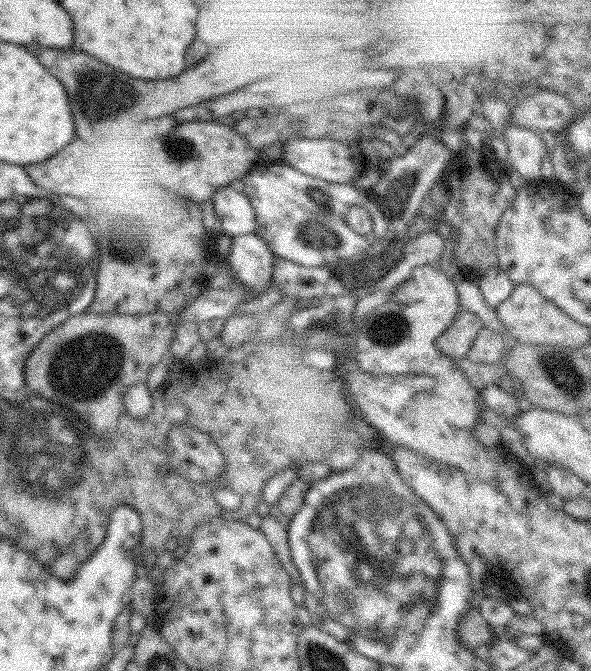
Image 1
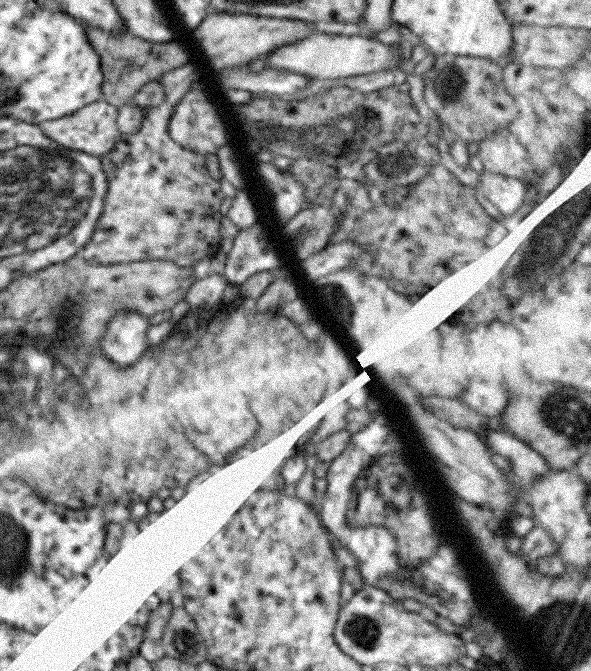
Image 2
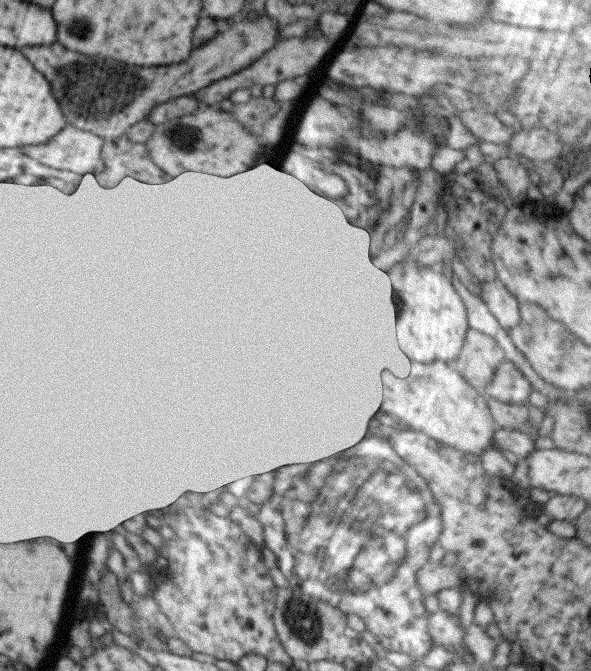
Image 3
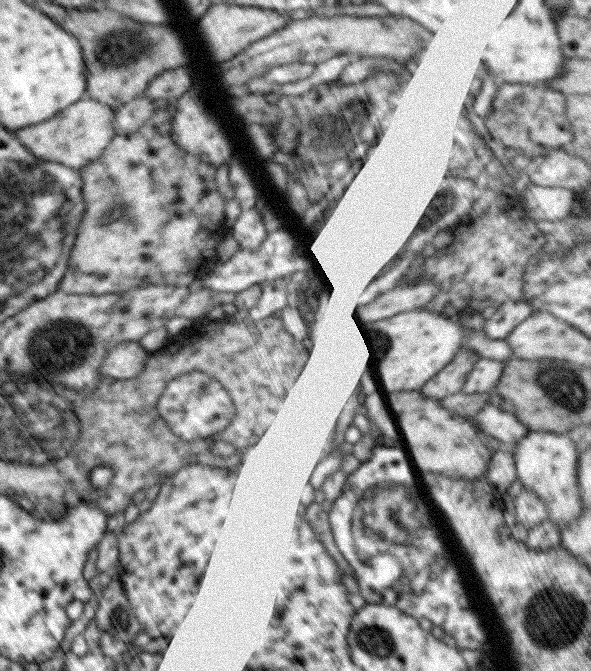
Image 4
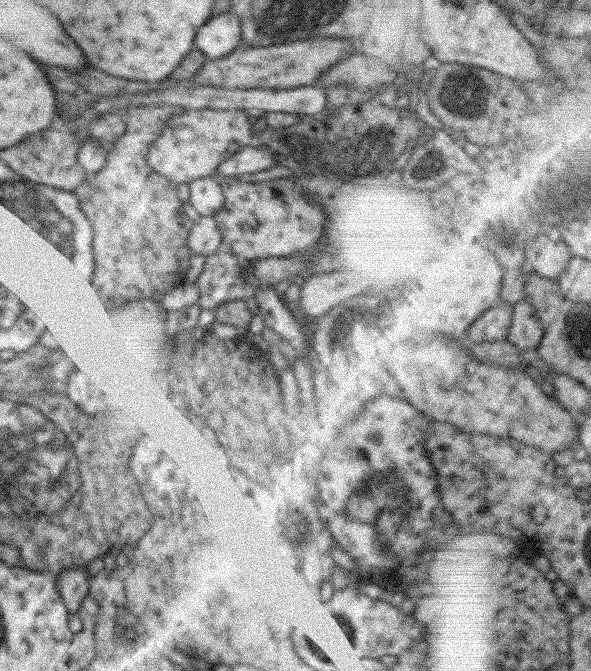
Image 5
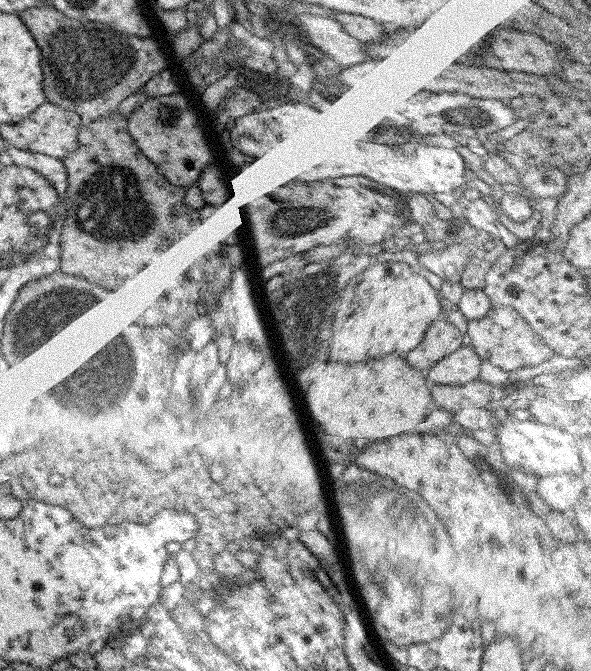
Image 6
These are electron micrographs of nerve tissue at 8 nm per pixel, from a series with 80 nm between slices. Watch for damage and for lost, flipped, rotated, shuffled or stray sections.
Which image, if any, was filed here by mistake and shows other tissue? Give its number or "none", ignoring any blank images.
none

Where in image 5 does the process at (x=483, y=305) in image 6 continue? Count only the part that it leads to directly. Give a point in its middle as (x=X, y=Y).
(x=548, y=257)

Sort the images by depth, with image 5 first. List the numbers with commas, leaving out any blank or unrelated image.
5, 2, 4, 1, 3, 6

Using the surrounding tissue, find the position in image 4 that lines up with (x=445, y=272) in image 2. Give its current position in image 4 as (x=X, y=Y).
(x=482, y=287)

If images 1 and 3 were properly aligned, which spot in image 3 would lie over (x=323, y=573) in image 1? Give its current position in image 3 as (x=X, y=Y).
(x=298, y=538)

